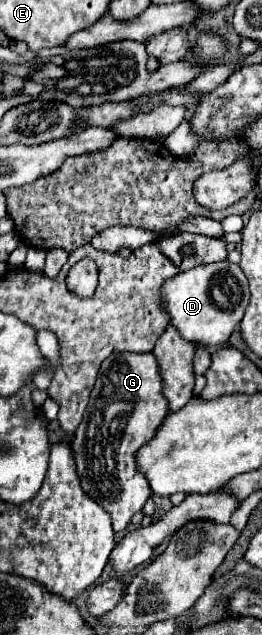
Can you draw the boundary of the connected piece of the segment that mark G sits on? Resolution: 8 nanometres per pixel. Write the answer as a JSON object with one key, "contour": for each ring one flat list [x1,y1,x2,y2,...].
{"contour":[[113,353,99,369,97,383,83,421,75,431,73,451,83,489,113,519,113,531,123,531,149,499,147,479,135,469,135,453,147,443,169,413,169,401,163,395,163,377,159,361,149,353]]}

